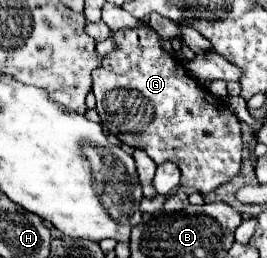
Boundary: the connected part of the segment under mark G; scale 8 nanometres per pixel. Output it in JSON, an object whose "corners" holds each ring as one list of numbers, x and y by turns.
{"corners":[[140,24,134,30,112,32,118,48,106,56,104,68,92,72,96,112,102,118,102,124,118,136,120,142,144,150,156,164,172,160,182,170,182,186,196,188,200,194,208,194,218,186,230,182,238,176,242,166,242,138,240,138,240,120,228,108,224,100,214,98,206,88,202,88,192,76,184,72,184,66,166,54,160,46,160,36]]}

